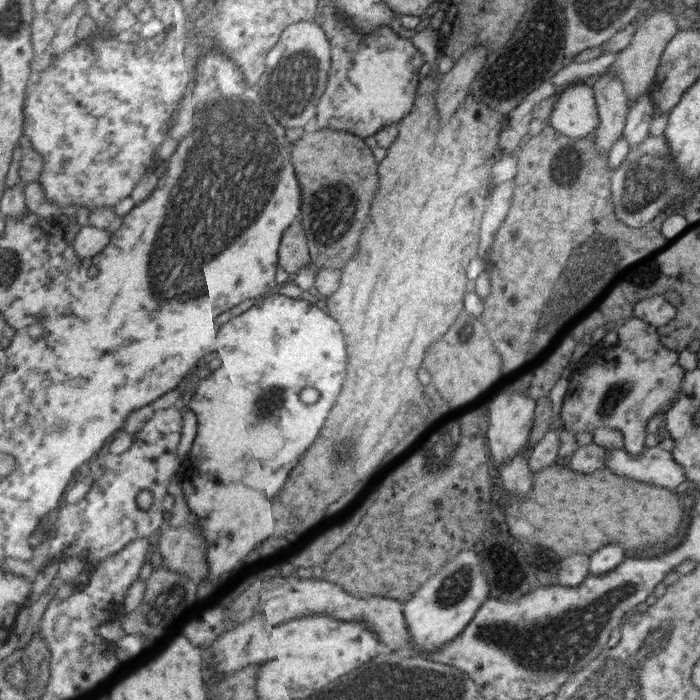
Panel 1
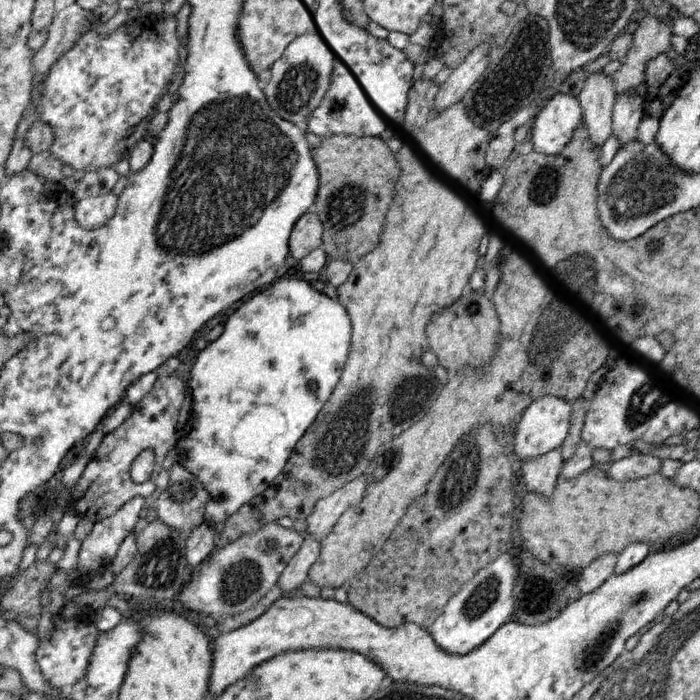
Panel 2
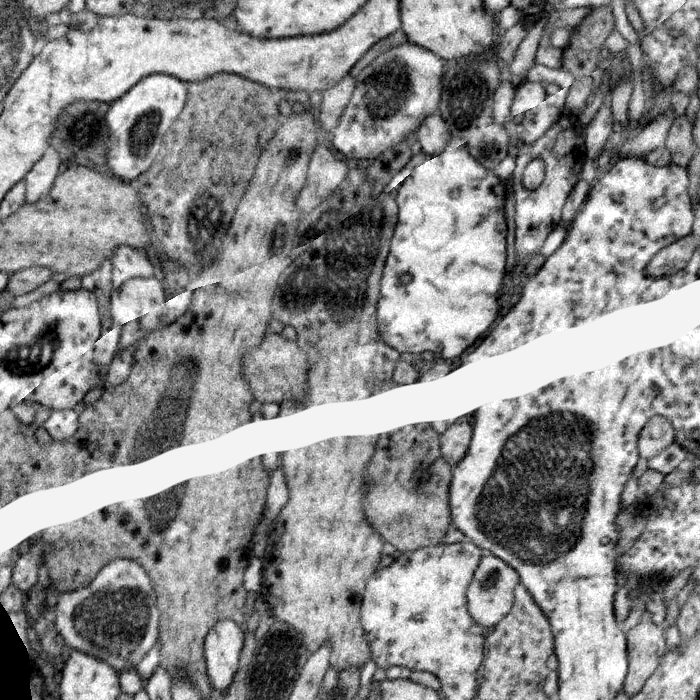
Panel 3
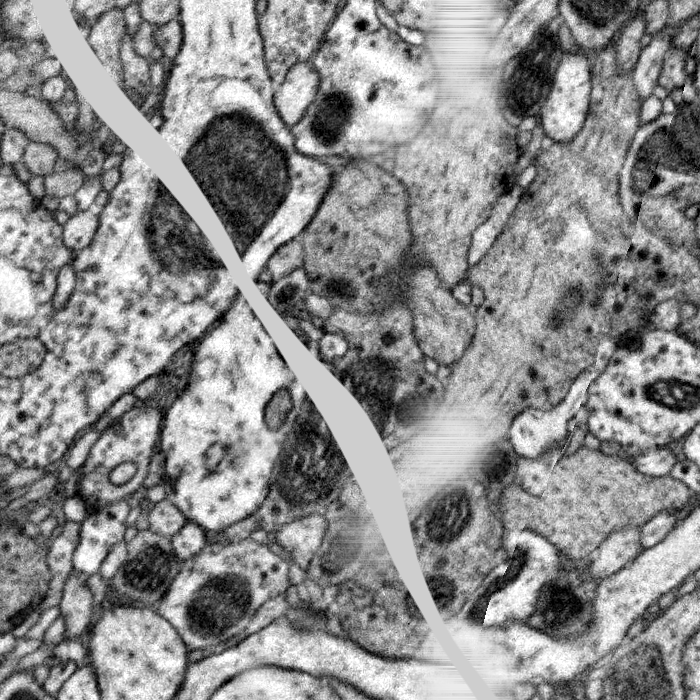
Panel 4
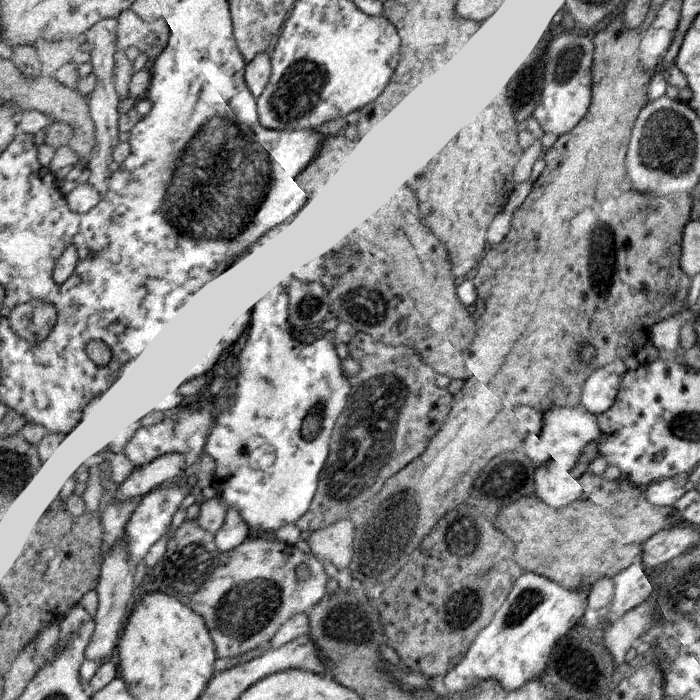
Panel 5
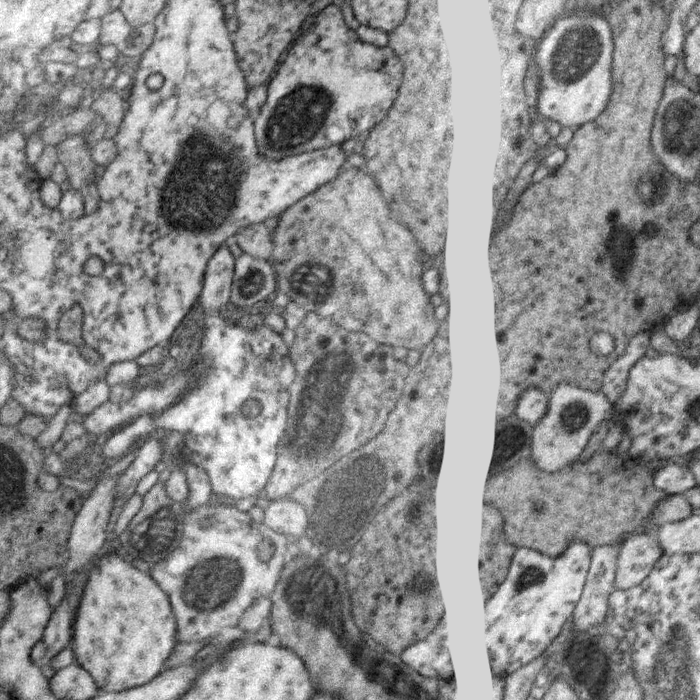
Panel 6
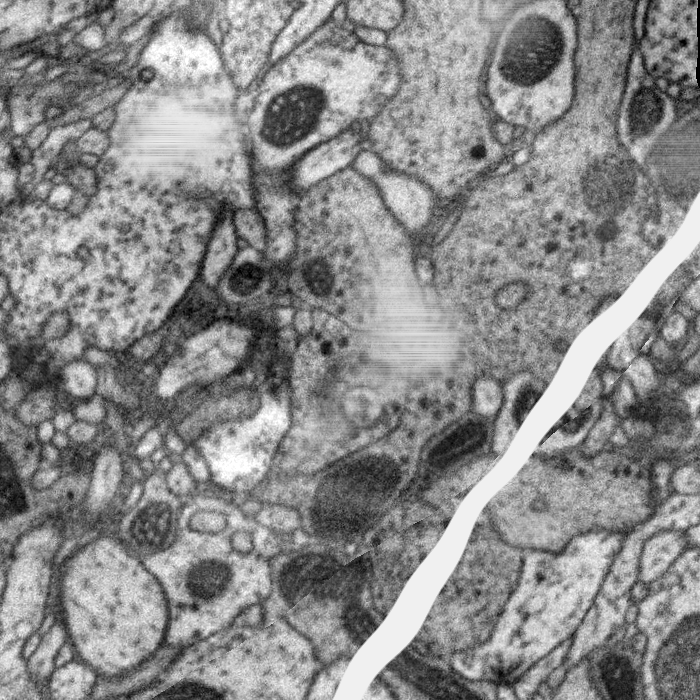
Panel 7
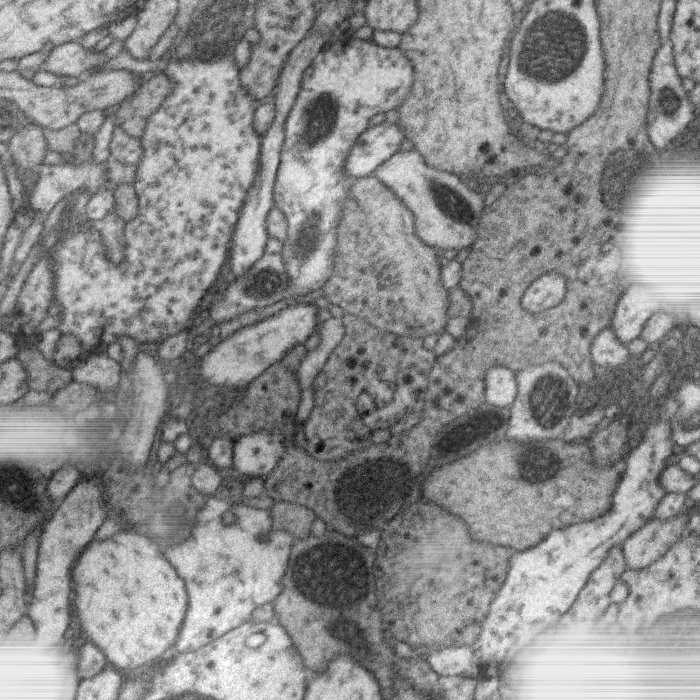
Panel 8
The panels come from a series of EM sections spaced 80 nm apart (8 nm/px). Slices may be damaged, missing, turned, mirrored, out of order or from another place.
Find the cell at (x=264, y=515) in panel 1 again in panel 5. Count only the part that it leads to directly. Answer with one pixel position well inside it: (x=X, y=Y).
(x=282, y=382)

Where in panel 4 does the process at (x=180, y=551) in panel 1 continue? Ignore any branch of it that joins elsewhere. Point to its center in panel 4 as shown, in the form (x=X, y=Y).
(x=167, y=519)

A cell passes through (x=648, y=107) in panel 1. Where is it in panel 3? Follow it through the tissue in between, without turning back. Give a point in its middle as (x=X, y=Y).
(x=159, y=687)

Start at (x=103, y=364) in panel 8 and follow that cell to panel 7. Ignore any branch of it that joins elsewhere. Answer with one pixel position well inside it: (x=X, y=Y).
(x=80, y=379)

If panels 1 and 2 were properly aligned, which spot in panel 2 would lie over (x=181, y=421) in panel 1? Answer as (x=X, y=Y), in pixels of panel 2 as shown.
(x=178, y=392)

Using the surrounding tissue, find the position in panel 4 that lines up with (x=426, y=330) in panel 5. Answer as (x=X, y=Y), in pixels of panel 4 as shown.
(x=407, y=308)

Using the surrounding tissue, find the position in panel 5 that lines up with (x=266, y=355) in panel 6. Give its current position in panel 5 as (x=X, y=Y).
(x=319, y=380)

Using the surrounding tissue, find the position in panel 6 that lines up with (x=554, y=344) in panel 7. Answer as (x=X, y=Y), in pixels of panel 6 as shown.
(x=600, y=343)

